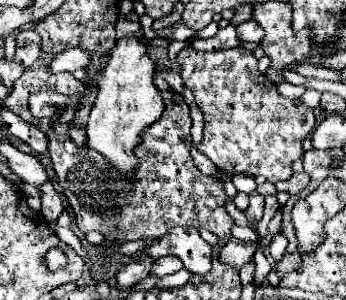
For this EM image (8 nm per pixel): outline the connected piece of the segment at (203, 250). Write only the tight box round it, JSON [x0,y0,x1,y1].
[122,226,210,274]

